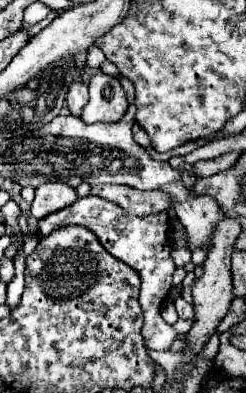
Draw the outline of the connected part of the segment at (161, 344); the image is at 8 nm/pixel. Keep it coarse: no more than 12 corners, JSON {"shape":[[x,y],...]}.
{"shape":[[88,195],[44,219],[44,237],[90,229],[138,271],[146,347],[178,333],[160,315],[172,289],[168,215],[136,217]]}

